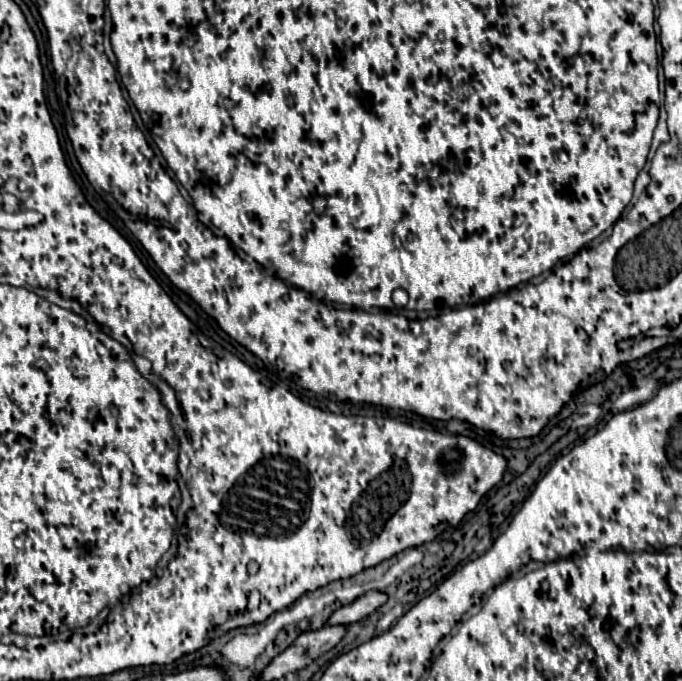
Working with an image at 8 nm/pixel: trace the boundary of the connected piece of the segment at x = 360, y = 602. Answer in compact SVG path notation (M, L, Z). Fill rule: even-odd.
M372 590L372 592L366 592L364 596L356 598L354 602L342 606L340 610L336 610L328 624L352 624L352 622L358 622L362 618L366 618L368 614L372 614L374 610L378 610L384 602L388 600L388 594L386 592L378 592L378 590Z

